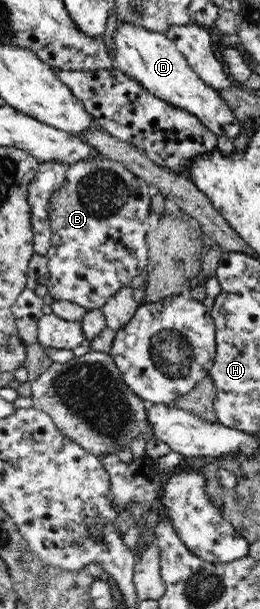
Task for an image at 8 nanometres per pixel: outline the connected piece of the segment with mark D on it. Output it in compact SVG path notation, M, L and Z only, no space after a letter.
M135 23L116 26L114 34L114 68L135 79L151 96L163 100L171 107L189 113L215 136L225 136L233 141L241 134L239 119L225 100L191 68L176 44L163 33L145 30Z

